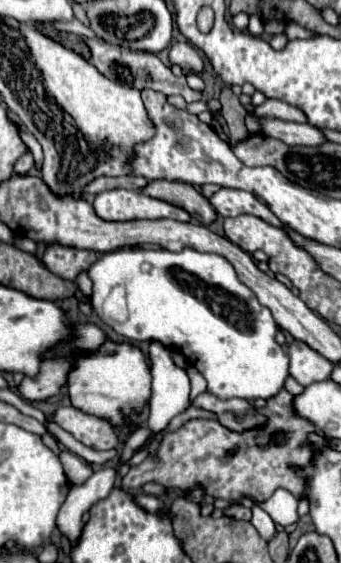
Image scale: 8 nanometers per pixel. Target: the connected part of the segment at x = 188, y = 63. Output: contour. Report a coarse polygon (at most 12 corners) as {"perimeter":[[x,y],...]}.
{"perimeter":[[186,41],[172,43],[170,65],[184,73],[200,73],[204,61]]}

